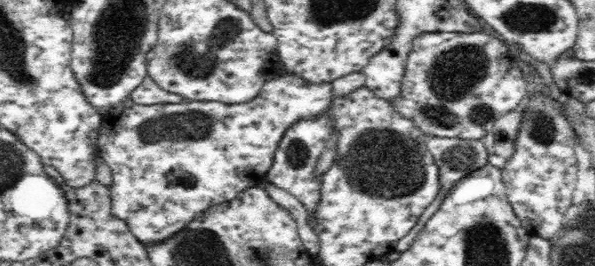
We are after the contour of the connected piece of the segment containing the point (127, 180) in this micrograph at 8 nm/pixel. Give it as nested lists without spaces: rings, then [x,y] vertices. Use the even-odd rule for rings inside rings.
[[[288,73],[288,75],[284,75],[284,77],[278,76],[276,79],[268,81],[262,87],[260,94],[246,103],[232,103],[232,105],[228,105],[227,103],[219,101],[184,101],[174,98],[164,103],[140,104],[130,97],[126,98],[120,105],[104,113],[101,127],[99,128],[101,135],[98,137],[98,141],[96,141],[96,153],[106,162],[106,165],[110,168],[110,172],[112,172],[112,181],[110,181],[110,185],[108,185],[111,201],[110,212],[118,219],[122,219],[128,225],[130,231],[143,244],[158,243],[158,241],[164,241],[164,239],[172,237],[174,233],[178,233],[178,231],[182,230],[188,223],[191,223],[198,217],[202,211],[206,211],[210,209],[210,207],[220,203],[228,202],[237,195],[240,195],[242,191],[246,191],[246,188],[258,186],[262,183],[264,179],[258,179],[258,183],[246,183],[246,179],[242,179],[242,175],[246,175],[246,177],[256,177],[256,175],[264,176],[264,173],[267,173],[272,165],[274,154],[286,130],[290,126],[293,126],[298,120],[313,120],[328,112],[334,100],[332,92],[333,88],[331,83],[309,83],[306,82],[306,79],[298,75]]]

